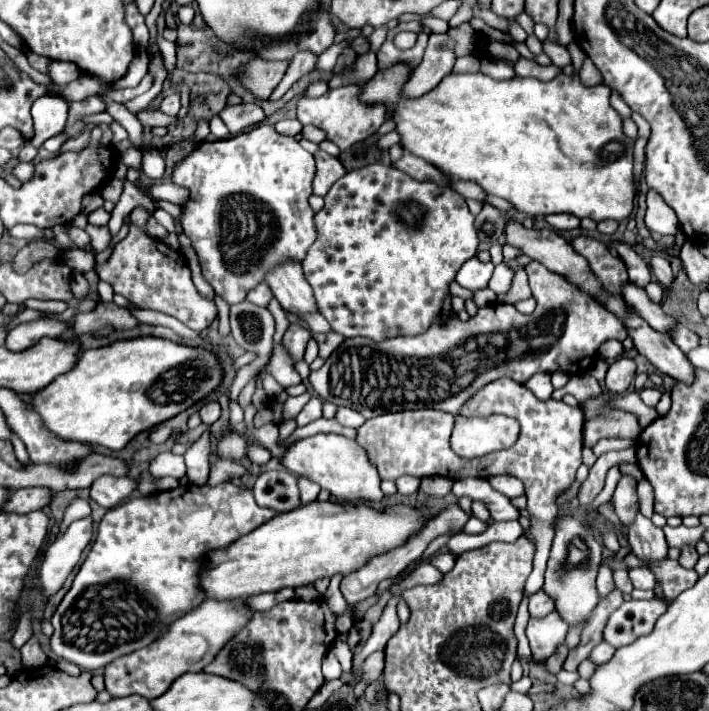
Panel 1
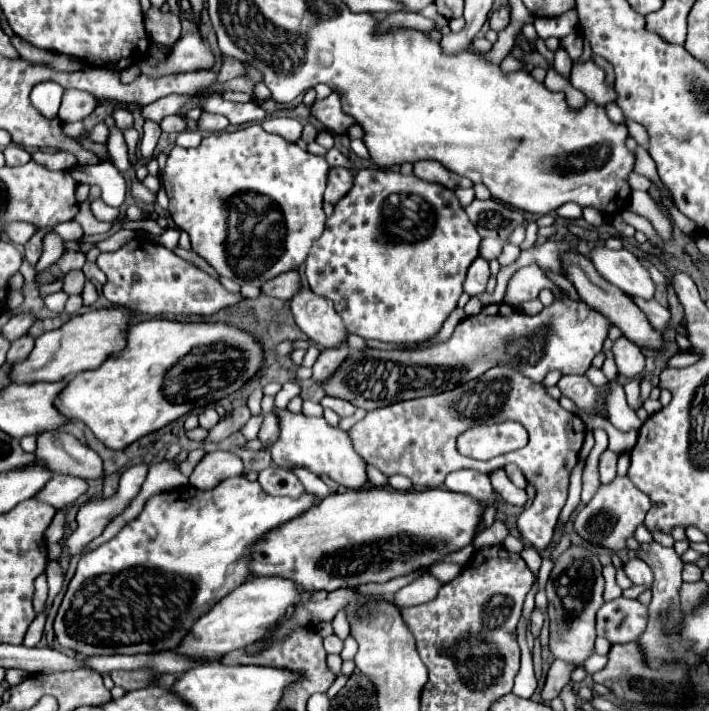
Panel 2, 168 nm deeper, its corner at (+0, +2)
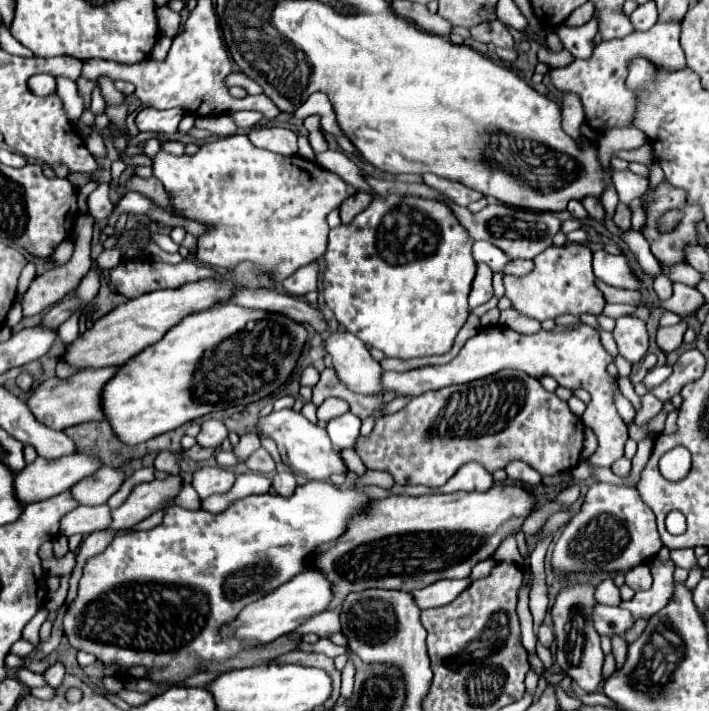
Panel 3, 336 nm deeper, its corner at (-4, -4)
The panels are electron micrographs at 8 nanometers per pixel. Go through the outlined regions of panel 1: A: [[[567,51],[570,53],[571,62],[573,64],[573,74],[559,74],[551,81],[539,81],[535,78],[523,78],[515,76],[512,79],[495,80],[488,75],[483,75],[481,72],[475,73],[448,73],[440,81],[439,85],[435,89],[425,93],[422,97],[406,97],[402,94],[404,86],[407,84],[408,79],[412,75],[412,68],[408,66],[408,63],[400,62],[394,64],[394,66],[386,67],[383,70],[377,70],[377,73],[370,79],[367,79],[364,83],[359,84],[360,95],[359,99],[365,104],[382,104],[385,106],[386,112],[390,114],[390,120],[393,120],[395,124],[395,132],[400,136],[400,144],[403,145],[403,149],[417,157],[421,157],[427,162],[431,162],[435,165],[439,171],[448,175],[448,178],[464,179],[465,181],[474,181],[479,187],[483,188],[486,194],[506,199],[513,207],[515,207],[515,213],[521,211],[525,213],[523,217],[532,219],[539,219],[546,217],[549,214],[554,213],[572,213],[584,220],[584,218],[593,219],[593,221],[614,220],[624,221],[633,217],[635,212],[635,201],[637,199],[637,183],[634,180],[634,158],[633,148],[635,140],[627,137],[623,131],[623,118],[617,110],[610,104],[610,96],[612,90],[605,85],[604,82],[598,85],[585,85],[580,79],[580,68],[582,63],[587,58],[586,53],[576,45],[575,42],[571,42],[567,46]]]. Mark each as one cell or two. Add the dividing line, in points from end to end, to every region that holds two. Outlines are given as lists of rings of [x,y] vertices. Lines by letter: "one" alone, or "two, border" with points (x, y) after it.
A: one

